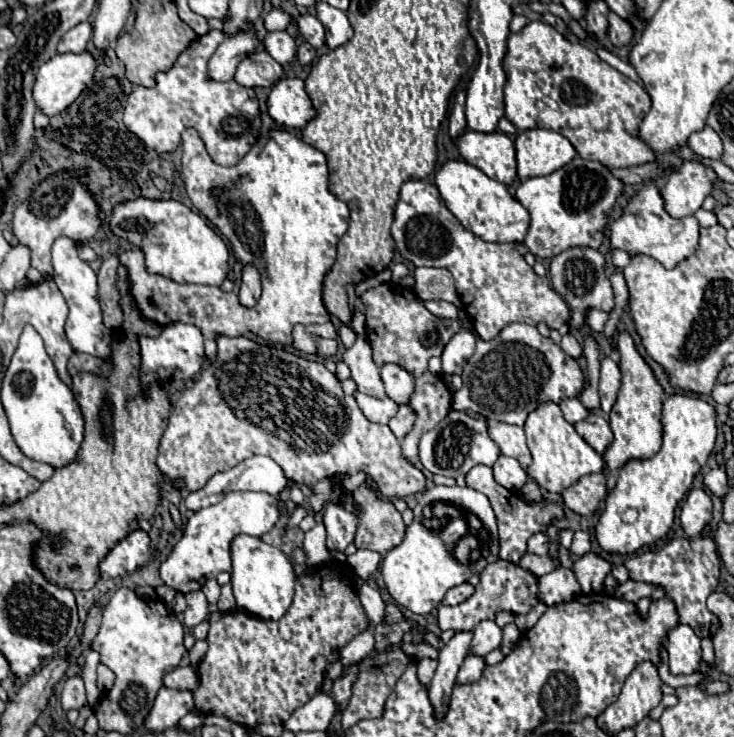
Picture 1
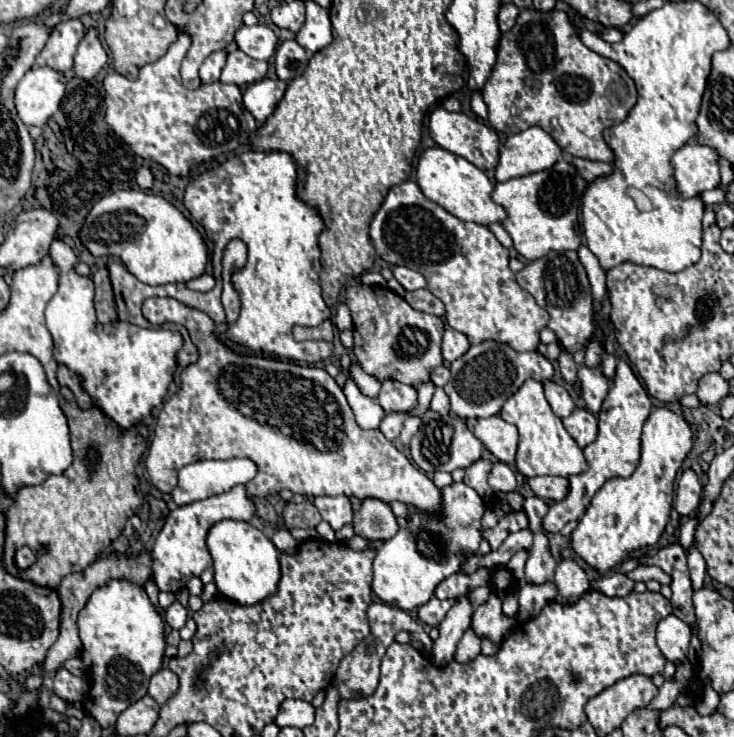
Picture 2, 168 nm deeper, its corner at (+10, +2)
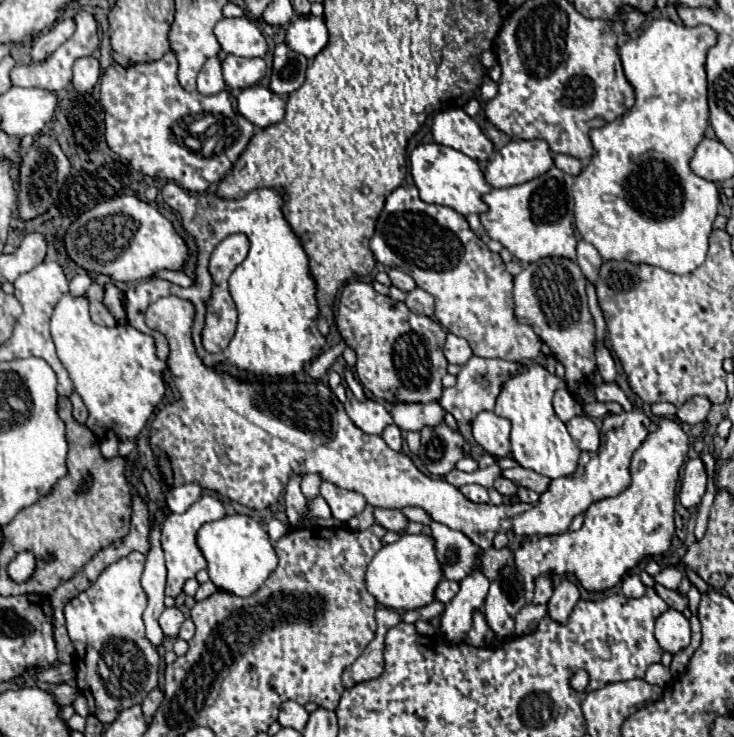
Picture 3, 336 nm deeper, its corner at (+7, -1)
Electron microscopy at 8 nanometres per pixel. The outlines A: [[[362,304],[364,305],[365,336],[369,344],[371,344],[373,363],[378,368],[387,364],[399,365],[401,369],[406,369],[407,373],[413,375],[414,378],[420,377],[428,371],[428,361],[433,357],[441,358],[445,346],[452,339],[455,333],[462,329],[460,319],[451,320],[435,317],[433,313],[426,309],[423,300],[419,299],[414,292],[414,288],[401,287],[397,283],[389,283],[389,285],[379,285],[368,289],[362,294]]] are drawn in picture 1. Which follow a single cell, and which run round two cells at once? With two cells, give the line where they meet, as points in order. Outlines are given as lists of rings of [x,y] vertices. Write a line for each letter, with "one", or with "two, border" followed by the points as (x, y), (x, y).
A: one

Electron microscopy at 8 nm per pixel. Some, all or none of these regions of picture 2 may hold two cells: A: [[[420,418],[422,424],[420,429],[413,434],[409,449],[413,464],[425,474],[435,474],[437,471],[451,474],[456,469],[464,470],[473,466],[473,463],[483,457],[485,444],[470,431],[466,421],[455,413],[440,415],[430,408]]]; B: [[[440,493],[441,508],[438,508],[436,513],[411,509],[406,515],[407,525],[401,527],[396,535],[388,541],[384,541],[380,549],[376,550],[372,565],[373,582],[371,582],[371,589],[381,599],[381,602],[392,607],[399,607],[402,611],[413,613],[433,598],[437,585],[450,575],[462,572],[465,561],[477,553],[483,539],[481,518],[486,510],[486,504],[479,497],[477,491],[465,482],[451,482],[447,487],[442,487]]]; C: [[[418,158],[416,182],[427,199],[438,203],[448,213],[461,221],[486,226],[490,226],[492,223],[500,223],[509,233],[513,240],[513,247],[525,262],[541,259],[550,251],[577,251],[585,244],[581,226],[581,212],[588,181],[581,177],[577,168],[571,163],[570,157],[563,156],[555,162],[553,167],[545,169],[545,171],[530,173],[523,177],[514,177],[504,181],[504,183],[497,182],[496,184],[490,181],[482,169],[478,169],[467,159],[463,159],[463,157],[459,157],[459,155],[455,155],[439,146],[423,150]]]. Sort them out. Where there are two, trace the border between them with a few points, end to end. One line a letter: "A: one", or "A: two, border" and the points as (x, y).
A: one
B: one
C: two, border (494, 184), (491, 197), (504, 209), (507, 216), (500, 223)

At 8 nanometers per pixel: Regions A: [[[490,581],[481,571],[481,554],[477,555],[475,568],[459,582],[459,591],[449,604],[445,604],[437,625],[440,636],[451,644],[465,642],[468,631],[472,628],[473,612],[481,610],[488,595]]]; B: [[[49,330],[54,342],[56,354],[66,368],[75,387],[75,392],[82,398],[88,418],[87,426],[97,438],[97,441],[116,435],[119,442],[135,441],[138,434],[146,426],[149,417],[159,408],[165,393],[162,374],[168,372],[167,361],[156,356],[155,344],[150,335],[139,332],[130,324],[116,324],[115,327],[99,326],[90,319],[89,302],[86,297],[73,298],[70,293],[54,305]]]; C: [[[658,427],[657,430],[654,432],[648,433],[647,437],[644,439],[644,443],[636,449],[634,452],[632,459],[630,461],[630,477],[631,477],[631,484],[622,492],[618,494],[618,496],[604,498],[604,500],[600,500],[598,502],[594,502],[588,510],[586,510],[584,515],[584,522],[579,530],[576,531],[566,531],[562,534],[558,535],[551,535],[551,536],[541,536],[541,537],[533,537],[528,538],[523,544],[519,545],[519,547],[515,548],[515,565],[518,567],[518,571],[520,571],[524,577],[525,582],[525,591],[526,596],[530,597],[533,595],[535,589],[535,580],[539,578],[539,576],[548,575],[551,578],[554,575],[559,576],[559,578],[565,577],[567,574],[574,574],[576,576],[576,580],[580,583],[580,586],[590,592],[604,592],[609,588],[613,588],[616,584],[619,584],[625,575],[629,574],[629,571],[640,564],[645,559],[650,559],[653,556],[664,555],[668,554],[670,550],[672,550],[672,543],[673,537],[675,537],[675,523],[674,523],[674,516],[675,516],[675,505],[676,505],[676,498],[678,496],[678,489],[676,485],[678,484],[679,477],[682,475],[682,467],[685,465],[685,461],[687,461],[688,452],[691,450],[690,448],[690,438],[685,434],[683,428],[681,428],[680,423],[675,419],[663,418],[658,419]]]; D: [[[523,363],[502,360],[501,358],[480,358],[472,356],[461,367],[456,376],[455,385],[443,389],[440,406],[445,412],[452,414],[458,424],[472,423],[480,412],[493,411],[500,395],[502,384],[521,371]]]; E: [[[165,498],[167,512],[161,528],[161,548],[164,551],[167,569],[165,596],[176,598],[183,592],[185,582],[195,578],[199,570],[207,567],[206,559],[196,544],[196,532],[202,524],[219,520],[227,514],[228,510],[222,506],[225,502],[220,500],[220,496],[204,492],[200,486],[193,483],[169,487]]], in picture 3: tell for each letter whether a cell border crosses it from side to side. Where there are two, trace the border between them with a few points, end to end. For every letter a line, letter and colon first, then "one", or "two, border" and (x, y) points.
A: one
B: one
C: one
D: one
E: two, border (204, 492), (183, 512), (167, 512)

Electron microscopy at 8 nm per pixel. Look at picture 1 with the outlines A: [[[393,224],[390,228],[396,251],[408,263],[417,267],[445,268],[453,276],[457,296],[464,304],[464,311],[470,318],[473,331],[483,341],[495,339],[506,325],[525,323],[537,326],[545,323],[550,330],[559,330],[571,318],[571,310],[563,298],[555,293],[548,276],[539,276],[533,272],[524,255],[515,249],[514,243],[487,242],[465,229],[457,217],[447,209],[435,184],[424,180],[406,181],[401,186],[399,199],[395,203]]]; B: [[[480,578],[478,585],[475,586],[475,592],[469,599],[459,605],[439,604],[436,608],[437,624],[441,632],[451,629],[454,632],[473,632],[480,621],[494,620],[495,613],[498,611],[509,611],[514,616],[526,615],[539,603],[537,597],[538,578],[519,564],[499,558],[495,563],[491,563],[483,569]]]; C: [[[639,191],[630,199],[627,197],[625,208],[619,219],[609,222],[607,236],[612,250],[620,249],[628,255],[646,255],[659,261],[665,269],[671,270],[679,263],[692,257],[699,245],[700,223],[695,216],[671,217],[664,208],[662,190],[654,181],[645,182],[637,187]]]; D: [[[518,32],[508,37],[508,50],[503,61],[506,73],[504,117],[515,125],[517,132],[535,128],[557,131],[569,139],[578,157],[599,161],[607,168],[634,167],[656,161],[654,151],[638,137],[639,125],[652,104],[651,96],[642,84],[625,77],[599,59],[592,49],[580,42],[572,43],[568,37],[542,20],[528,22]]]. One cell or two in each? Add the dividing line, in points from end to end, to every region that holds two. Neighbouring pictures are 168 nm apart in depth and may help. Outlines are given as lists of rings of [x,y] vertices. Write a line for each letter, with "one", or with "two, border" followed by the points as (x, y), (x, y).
A: one
B: one
C: one
D: one

